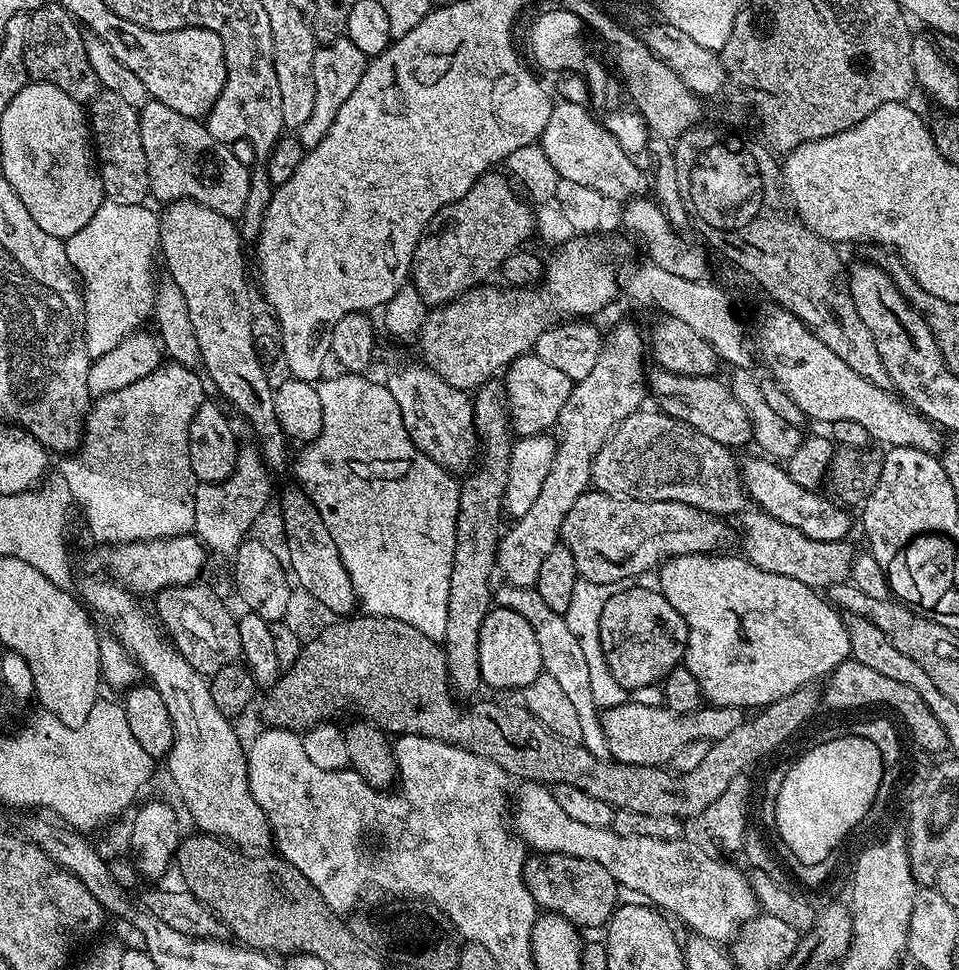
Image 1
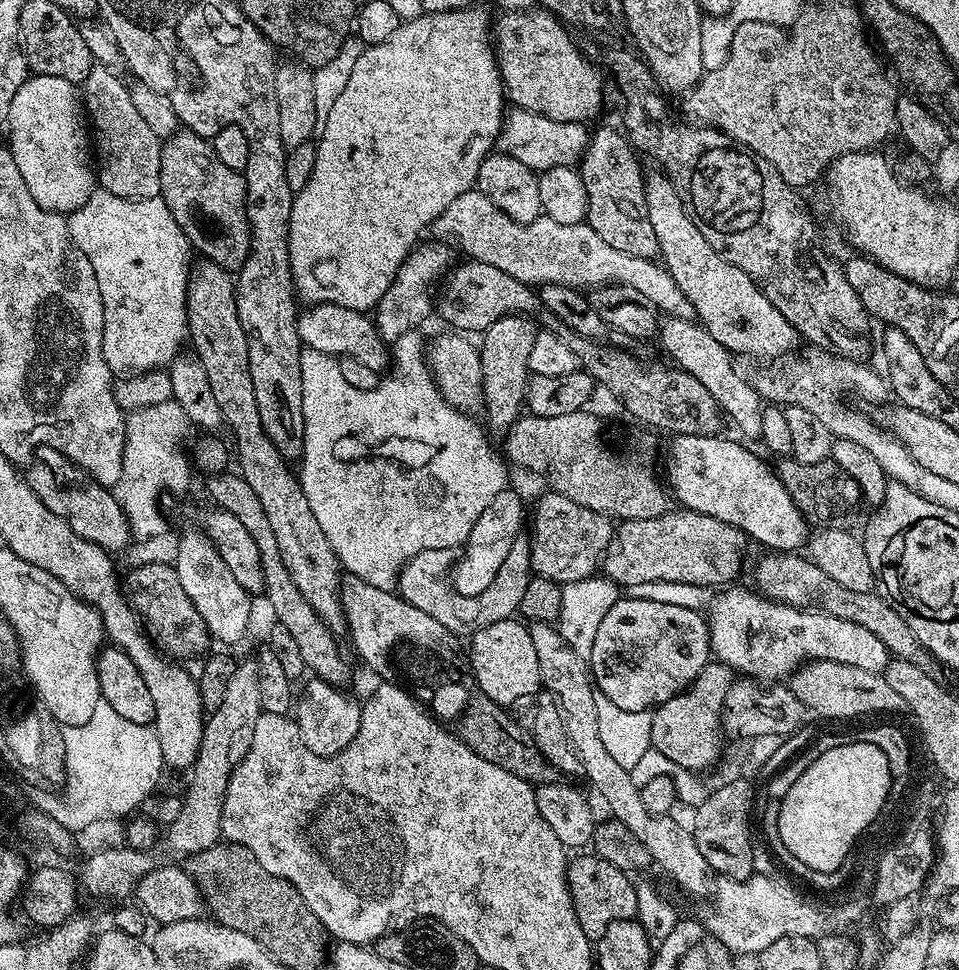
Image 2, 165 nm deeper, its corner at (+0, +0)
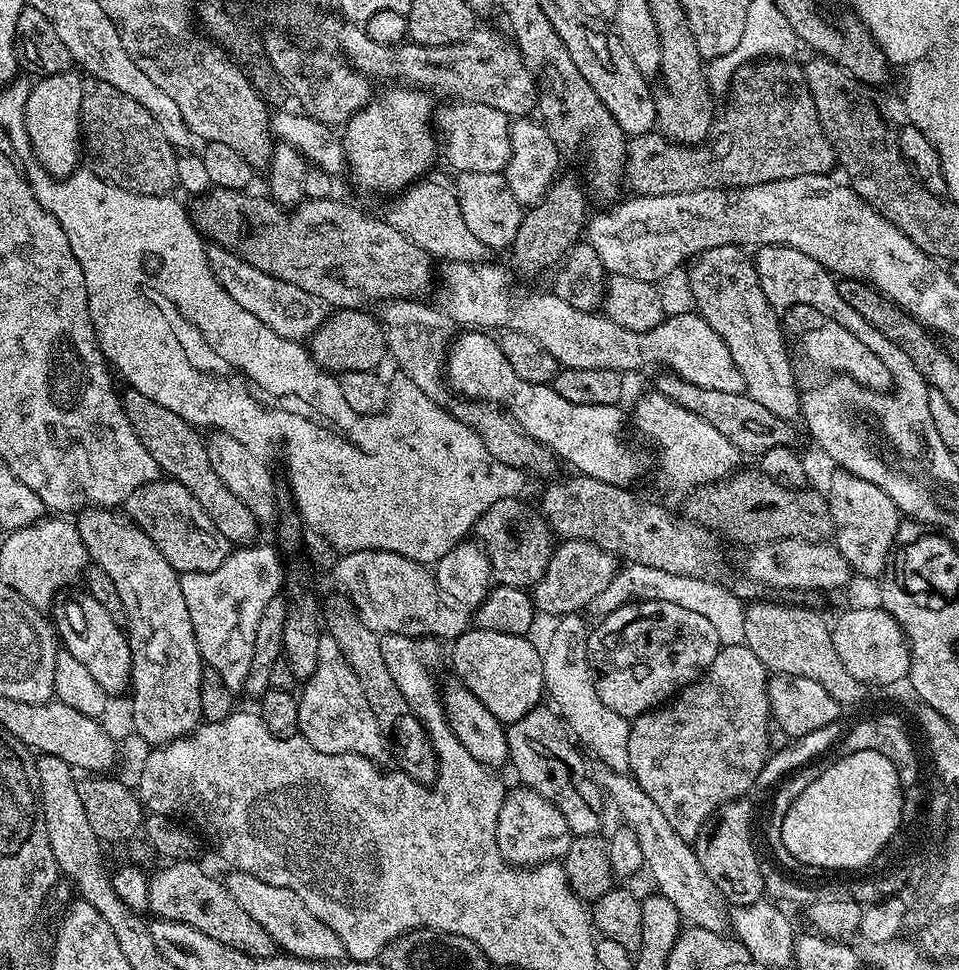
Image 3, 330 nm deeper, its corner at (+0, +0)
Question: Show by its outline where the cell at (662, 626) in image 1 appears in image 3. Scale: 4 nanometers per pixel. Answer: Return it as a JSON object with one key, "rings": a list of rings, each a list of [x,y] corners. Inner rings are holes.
{"rings":[[[671,602],[624,605],[599,622],[588,637],[596,693],[611,712],[625,718],[641,716],[671,701],[680,689],[700,679],[722,647],[708,619]]]}

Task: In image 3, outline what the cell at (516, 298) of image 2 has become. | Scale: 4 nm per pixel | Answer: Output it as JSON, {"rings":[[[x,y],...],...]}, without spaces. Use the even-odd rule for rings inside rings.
{"rings":[[[213,187],[211,191],[195,201],[196,205],[191,205],[190,215],[192,217],[192,225],[196,227],[196,231],[200,233],[205,241],[211,242],[217,248],[225,248],[230,254],[234,254],[238,258],[250,262],[250,266],[254,266],[258,270],[262,270],[282,282],[290,282],[290,286],[298,286],[298,290],[306,290],[306,294],[314,294],[314,298],[321,300],[324,305],[331,306],[336,310],[342,308],[363,309],[365,306],[368,306],[371,300],[376,300],[375,302],[387,302],[390,300],[424,298],[427,297],[424,295],[431,290],[432,286],[434,288],[434,268],[432,272],[432,264],[434,265],[433,257],[429,256],[427,252],[423,252],[418,246],[414,246],[414,242],[410,242],[402,233],[394,230],[392,226],[387,224],[385,219],[380,218],[380,220],[375,220],[372,216],[366,216],[364,213],[359,212],[354,205],[343,204],[339,198],[330,200],[310,200],[305,198],[295,208],[287,212],[270,198],[265,198],[263,195],[261,195],[262,197],[248,195],[247,191]]]}

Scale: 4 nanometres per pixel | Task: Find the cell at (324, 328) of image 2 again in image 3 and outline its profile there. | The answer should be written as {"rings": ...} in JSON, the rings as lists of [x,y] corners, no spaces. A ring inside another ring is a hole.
{"rings":[[[215,246],[207,249],[208,265],[216,276],[216,281],[242,306],[249,314],[254,314],[262,326],[270,326],[274,334],[287,340],[307,341],[328,319],[329,309],[314,294],[306,294],[306,290],[298,290],[298,286],[290,286],[290,282],[282,282],[226,251]]]}

